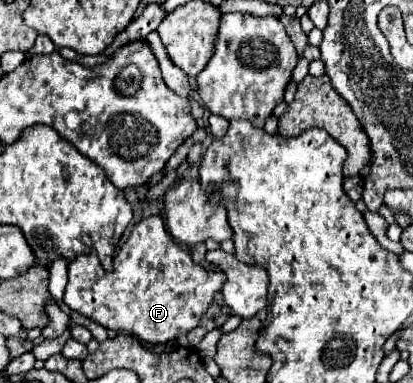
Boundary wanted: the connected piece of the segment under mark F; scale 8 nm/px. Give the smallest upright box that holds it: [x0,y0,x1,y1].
[63,215,225,345]

